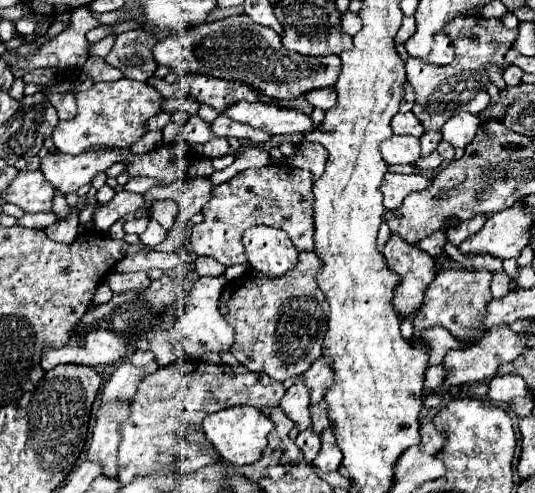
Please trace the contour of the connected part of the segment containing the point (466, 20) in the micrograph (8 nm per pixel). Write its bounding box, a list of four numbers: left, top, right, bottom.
[406,16,518,156]

